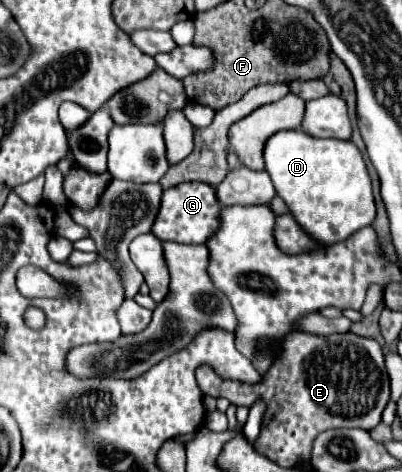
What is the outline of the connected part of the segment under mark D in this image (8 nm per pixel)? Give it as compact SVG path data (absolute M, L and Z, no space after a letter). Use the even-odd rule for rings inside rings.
M301 130L277 132L273 134L273 138L269 138L269 142L265 142L265 170L271 176L275 192L285 200L289 214L319 246L331 246L335 242L341 242L355 230L369 226L375 218L371 180L357 146L353 146L353 142L349 140L321 140Z

